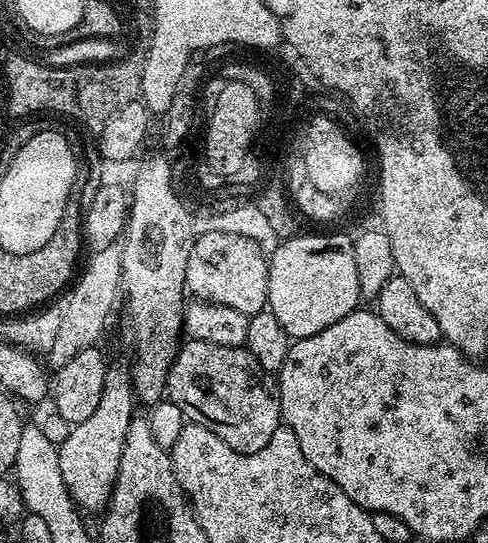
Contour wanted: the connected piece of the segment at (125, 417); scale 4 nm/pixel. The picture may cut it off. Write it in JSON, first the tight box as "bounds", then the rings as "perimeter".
{"bounds":[58,366,134,514],"perimeter":[[[116,366],[109,367],[98,410],[94,410],[94,414],[90,414],[86,422],[71,425],[67,429],[68,437],[59,441],[58,466],[62,466],[62,482],[68,487],[68,493],[77,508],[85,513],[100,514],[108,507],[112,488],[116,485],[128,427],[134,419],[132,404],[134,405],[134,393],[129,373]]]}

